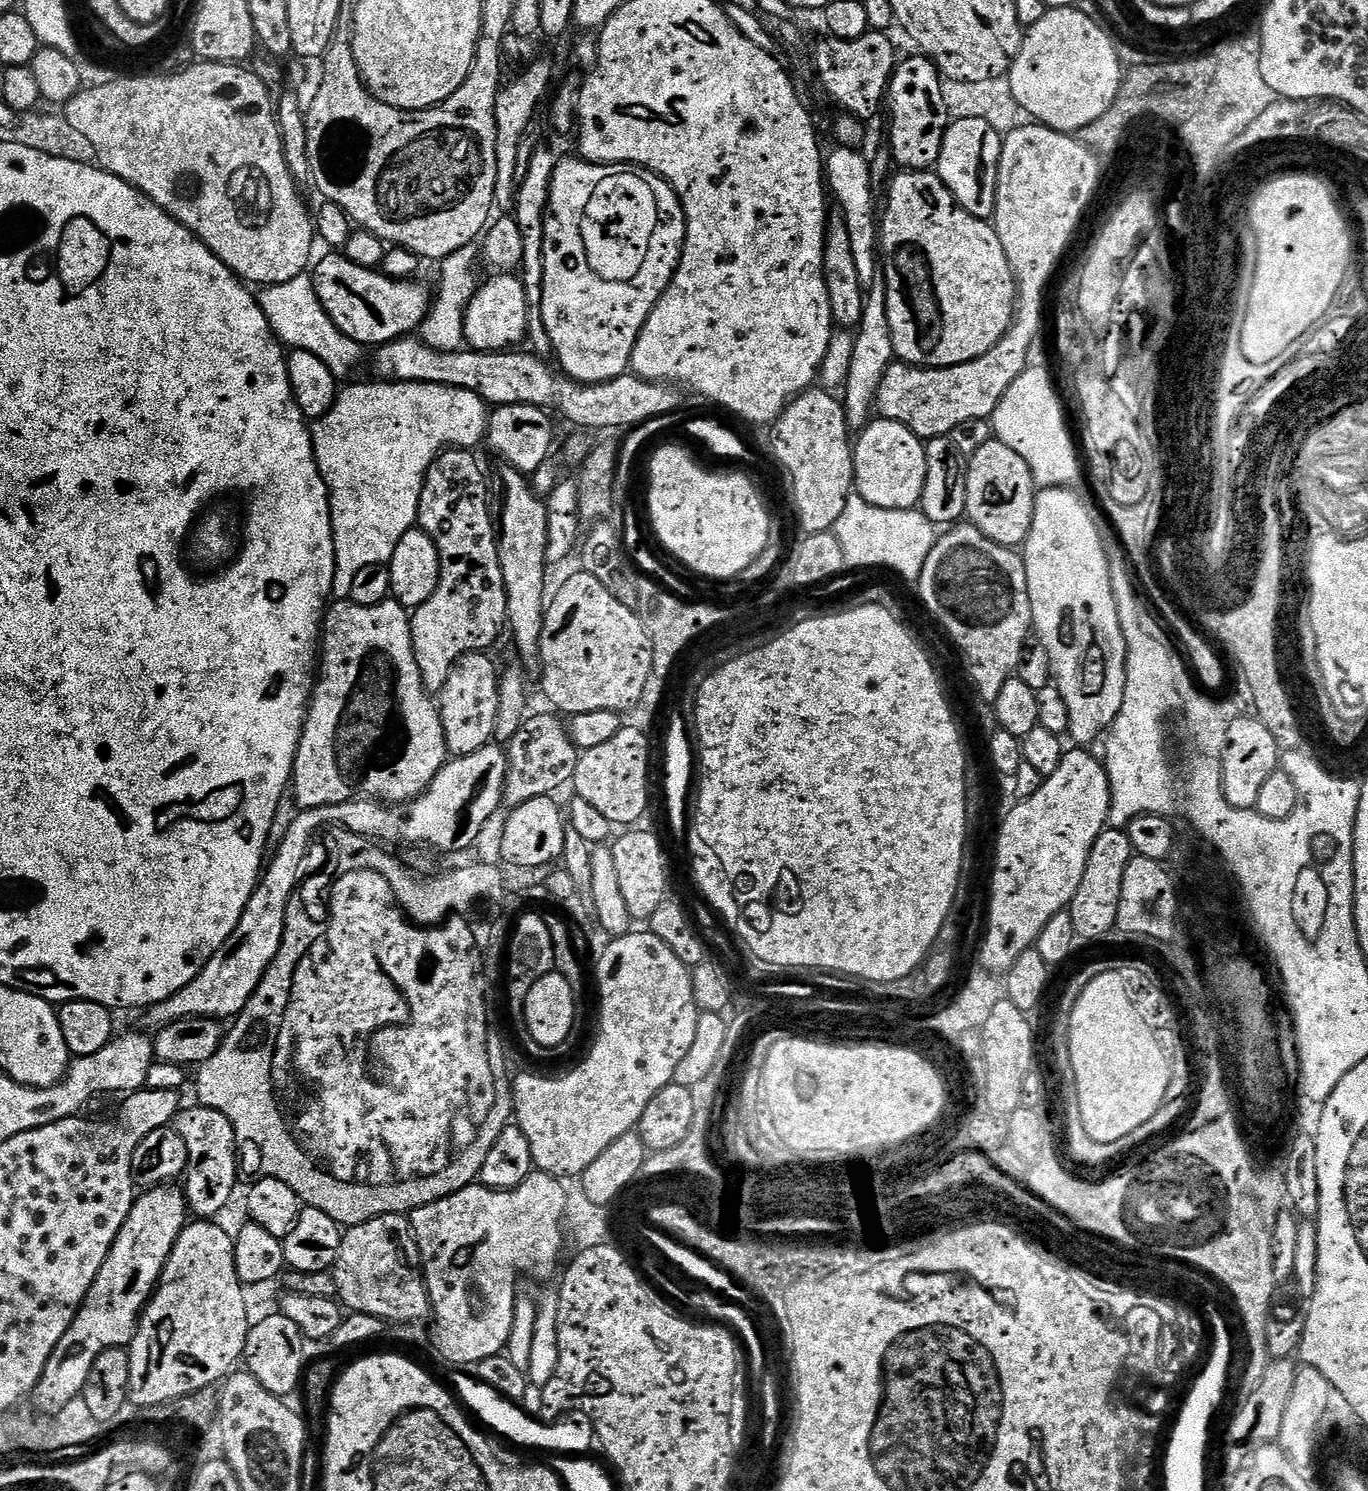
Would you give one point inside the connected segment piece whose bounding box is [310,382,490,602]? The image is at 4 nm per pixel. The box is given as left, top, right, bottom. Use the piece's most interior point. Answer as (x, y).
(374, 448)

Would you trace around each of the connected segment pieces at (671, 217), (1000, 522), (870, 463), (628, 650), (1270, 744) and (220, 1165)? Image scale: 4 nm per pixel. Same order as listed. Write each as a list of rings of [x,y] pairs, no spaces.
[[[575,158],[576,160],[557,159],[550,202],[548,203],[548,217],[544,223],[544,297],[542,298],[542,318],[552,343],[555,359],[560,359],[559,367],[563,375],[574,380],[581,380],[584,384],[597,384],[613,380],[625,375],[629,371],[634,346],[638,342],[638,334],[650,318],[654,306],[662,298],[680,265],[680,255],[684,252],[684,207],[676,192],[655,172],[638,164],[593,164],[590,160]]]
[[[993,438],[967,461],[966,516],[986,538],[1019,549],[1032,529],[1037,484],[1026,464],[1010,447]]]
[[[883,418],[873,419],[854,440],[855,495],[866,498],[870,506],[878,506],[882,510],[915,509],[926,486],[924,445],[925,441],[915,436],[905,424]]]
[[[576,570],[553,596],[551,593],[544,610],[538,673],[544,696],[557,713],[568,718],[600,710],[624,714],[642,698],[652,673],[652,633],[649,625],[644,625],[636,615],[637,609],[622,606],[598,578],[583,570]]]
[[[1249,714],[1230,722],[1230,726],[1223,729],[1224,749],[1218,755],[1220,773],[1222,774],[1222,790],[1226,794],[1226,802],[1235,808],[1255,809],[1258,802],[1258,794],[1262,786],[1278,770],[1281,749],[1266,730],[1266,726],[1255,715]]]
[[[181,1107],[174,1121],[176,1132],[182,1134],[182,1142],[186,1142],[188,1151],[188,1170],[182,1191],[193,1217],[216,1218],[216,1215],[231,1202],[232,1191],[236,1188],[236,1172],[238,1176],[236,1131],[230,1118],[226,1118],[226,1114],[213,1108],[195,1107]]]

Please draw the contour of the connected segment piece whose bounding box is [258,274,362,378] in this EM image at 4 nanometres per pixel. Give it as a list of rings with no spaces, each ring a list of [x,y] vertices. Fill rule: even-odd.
[[[311,275],[290,278],[290,282],[270,284],[259,293],[260,308],[272,327],[272,333],[289,349],[301,348],[317,355],[337,378],[348,376],[360,364],[361,345],[344,332],[330,318],[316,293],[316,282]]]

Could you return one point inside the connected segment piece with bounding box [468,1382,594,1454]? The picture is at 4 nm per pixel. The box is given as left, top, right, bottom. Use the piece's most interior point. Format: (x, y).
(574, 1435)

